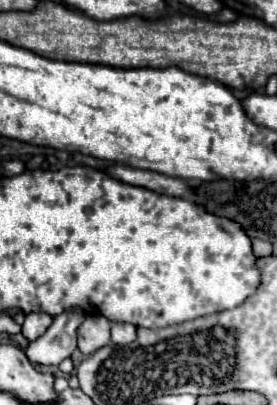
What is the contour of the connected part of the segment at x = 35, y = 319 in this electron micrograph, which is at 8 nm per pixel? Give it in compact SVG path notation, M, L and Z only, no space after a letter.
M30 313L30 315L26 315L26 321L22 325L22 335L28 341L34 341L50 327L50 323L52 323L50 315L46 315L46 313Z

